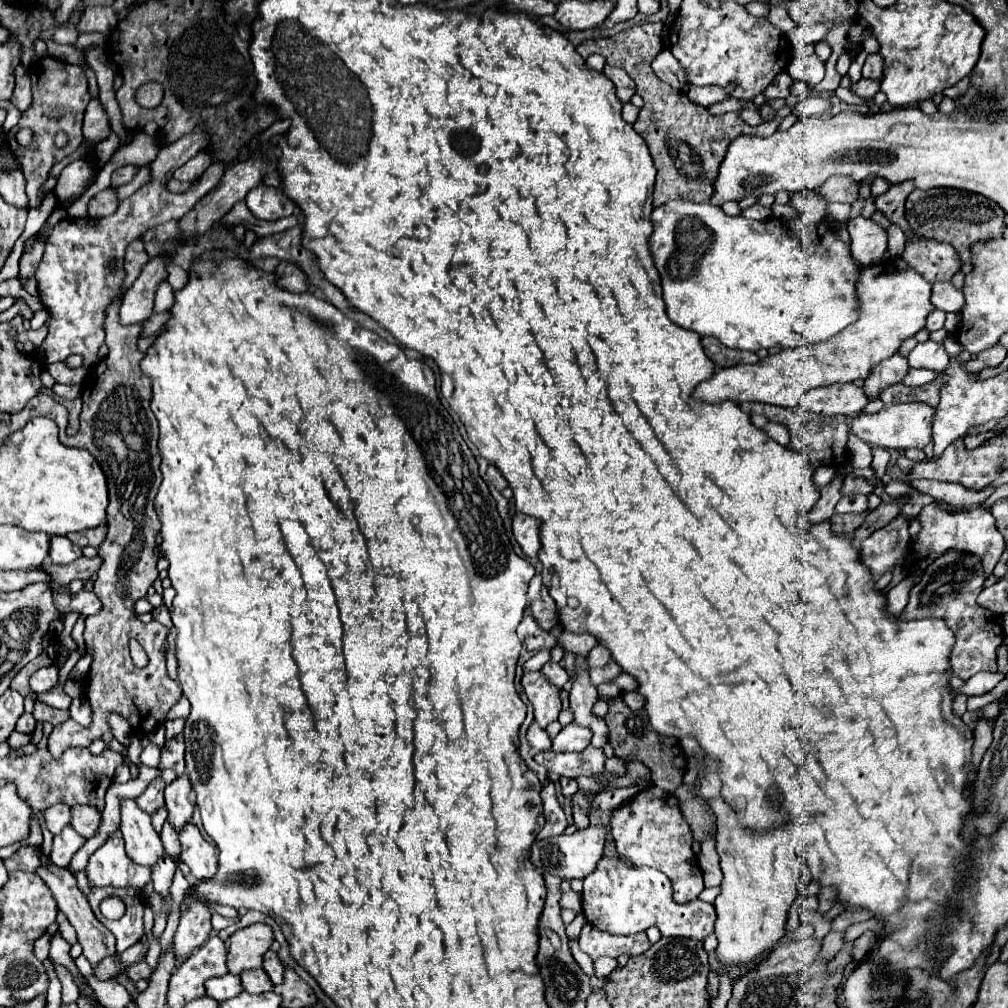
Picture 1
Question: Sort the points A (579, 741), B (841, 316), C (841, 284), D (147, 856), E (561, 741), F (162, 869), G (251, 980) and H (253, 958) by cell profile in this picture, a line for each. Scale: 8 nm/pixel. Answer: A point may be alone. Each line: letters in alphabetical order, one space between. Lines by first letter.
A E
B C
D
F
G
H

